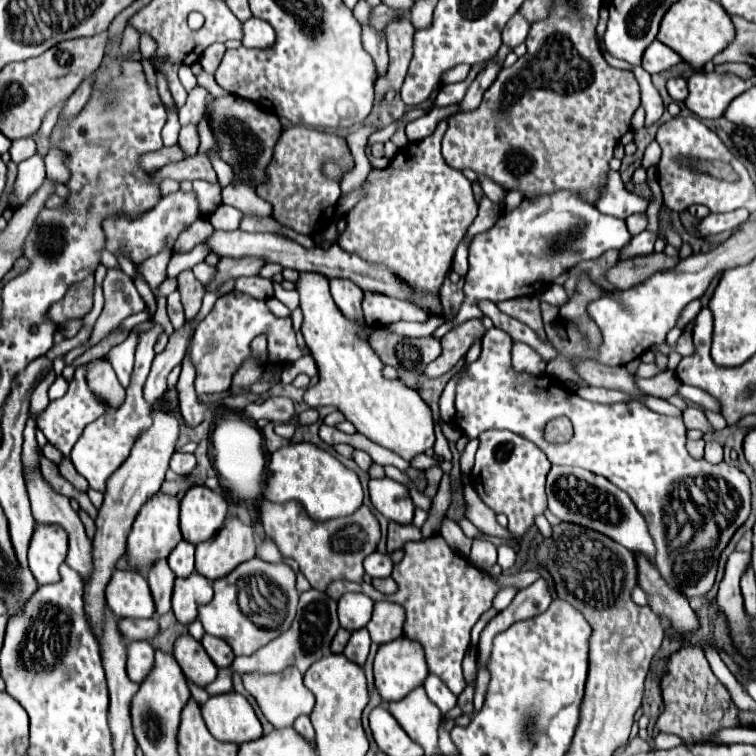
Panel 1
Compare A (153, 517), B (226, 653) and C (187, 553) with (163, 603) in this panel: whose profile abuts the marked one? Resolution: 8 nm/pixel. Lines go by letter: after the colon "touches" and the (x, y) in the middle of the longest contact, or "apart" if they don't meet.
A: touches (155, 561)
B: apart
C: touches (171, 568)

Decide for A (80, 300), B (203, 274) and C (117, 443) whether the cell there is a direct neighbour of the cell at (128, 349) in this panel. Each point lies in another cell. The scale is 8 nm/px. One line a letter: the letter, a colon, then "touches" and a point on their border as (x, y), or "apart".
A: apart
B: apart
C: touches (134, 360)

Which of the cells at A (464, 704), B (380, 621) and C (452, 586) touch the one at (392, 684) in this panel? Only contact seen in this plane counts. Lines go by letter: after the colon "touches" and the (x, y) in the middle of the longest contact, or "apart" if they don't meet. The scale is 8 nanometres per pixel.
A: apart
B: touches (391, 640)
C: touches (423, 649)

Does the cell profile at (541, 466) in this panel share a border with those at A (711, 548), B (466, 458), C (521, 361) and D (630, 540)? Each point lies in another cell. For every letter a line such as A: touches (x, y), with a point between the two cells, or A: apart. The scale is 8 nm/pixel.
A: touches (521, 437)
B: touches (475, 457)
C: apart
D: touches (544, 487)

